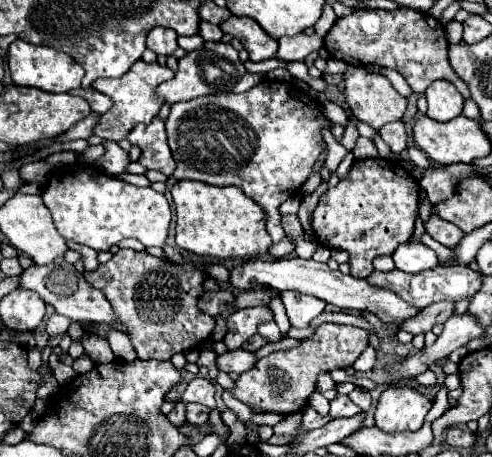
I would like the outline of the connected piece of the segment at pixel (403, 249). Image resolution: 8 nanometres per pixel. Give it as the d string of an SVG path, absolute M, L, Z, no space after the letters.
M415 240L399 244L397 250L393 252L393 260L399 270L411 272L411 274L437 266L437 254L425 244L415 242Z

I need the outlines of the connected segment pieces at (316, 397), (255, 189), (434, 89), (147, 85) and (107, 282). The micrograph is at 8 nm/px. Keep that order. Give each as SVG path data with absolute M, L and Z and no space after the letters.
M315 391L310 397L309 405L313 405L317 412L323 416L329 413L329 400L327 400L320 392Z
M263 80L243 94L229 92L175 104L165 120L169 148L177 162L173 178L241 188L263 208L267 232L273 242L279 242L285 236L279 206L297 194L319 156L327 152L323 128L331 130L331 126L317 100L275 80Z
M435 80L427 90L427 116L437 120L437 122L449 122L457 118L463 110L463 96L459 90L449 82L449 80Z
M137 60L137 62L131 66L131 70L129 70L125 76L121 76L121 78L115 78L115 80L95 80L91 86L93 86L97 92L107 94L107 96L113 100L113 108L109 108L109 110L101 116L101 120L99 120L99 124L95 126L95 132L93 132L93 134L97 134L97 136L101 136L101 138L105 138L105 140L119 142L119 140L127 138L127 134L135 128L135 124L149 124L149 122L157 116L159 108L163 106L163 100L159 100L159 98L155 96L155 88L157 88L161 82L171 80L173 76L175 76L175 72L173 72L171 68L167 68L167 66L159 66L157 62L147 64L147 62L143 62L143 60Z
M119 250L109 262L99 264L97 270L93 272L83 272L85 280L101 290L105 298L111 302L113 312L117 320L127 328L127 336L137 352L139 360L171 360L173 354L177 352L187 352L191 348L199 348L213 332L215 328L215 318L199 312L197 308L197 298L203 294L203 272L195 270L189 264L173 264L169 260L155 258L147 252L135 252L135 250Z

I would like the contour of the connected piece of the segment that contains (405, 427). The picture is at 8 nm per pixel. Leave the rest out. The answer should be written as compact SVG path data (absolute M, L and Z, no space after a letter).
M393 386L387 388L379 398L375 422L377 428L387 434L413 432L423 426L429 410L431 402L423 394L405 386Z

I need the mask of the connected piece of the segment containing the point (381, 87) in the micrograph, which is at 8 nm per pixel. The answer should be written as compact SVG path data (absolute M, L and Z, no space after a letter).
M347 66L343 82L345 82L345 102L357 120L369 124L375 130L383 128L389 122L401 120L407 100L391 86L391 82L383 74L371 74L363 66Z

